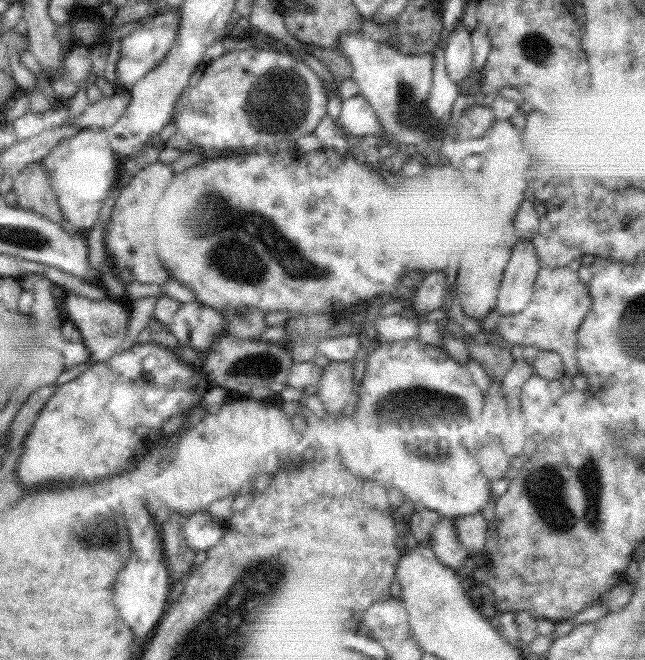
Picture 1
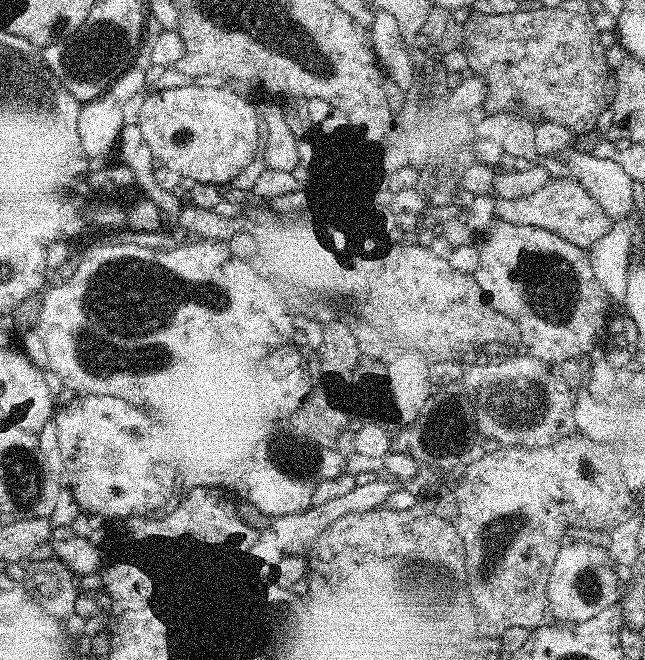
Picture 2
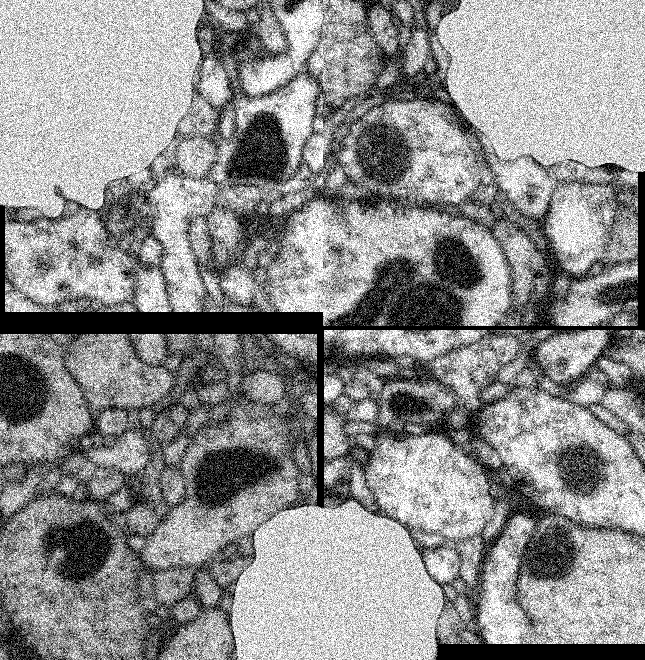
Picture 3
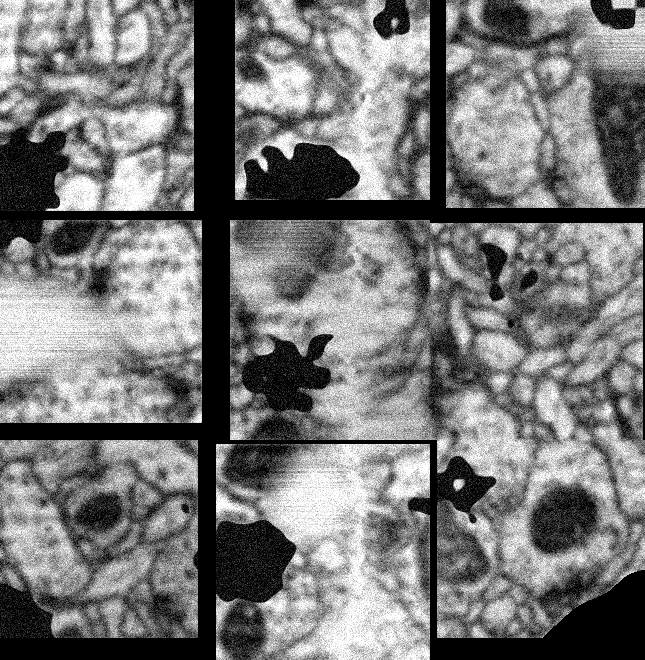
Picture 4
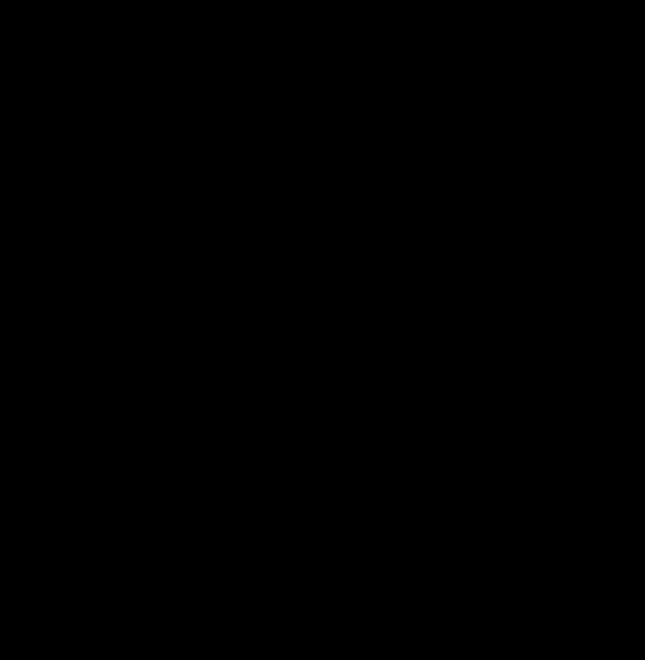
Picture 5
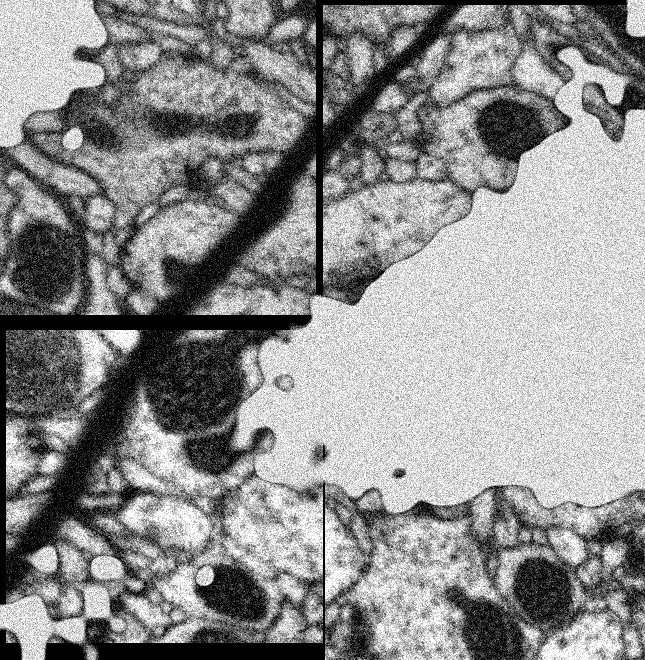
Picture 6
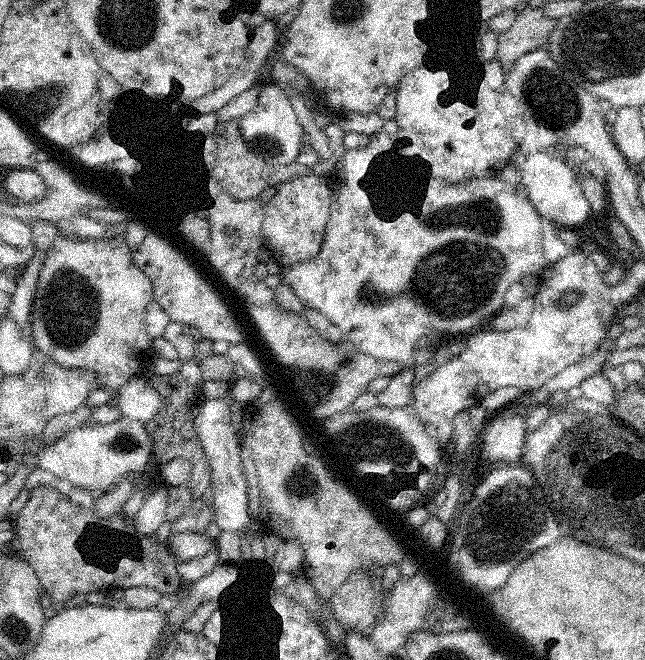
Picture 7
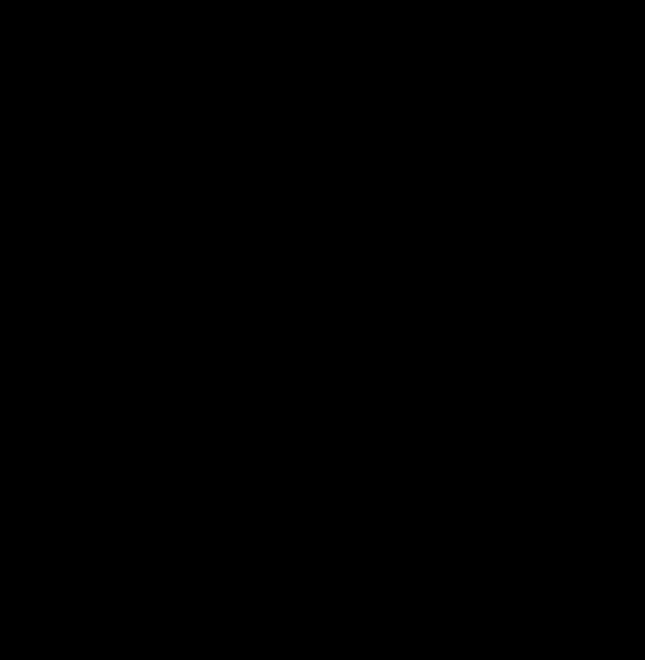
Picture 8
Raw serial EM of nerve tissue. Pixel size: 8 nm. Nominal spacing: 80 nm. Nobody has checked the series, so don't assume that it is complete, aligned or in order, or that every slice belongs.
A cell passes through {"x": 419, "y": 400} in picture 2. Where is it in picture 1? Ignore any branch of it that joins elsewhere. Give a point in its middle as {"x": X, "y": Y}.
{"x": 514, "y": 294}

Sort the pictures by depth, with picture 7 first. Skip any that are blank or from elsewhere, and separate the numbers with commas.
7, 6, 2, 4, 3, 1

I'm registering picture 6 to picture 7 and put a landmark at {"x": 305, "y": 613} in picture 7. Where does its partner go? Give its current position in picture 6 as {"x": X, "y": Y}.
{"x": 172, "y": 28}

